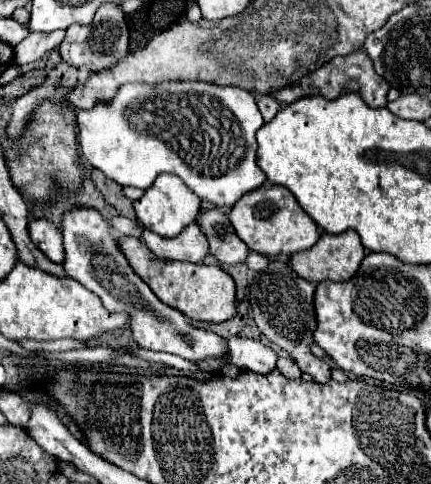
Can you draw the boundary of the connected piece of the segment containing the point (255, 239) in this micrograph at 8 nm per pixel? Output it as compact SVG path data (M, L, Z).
M265 184L257 190L247 192L233 206L229 220L237 236L249 246L249 250L255 250L265 256L277 256L277 254L289 256L313 248L315 242L319 240L317 224L305 214L297 198L285 186L277 186L277 184Z

